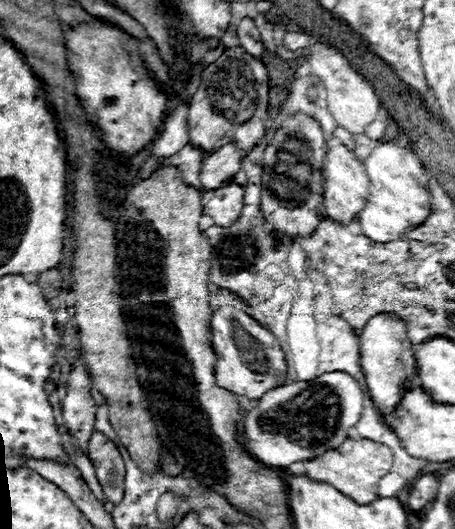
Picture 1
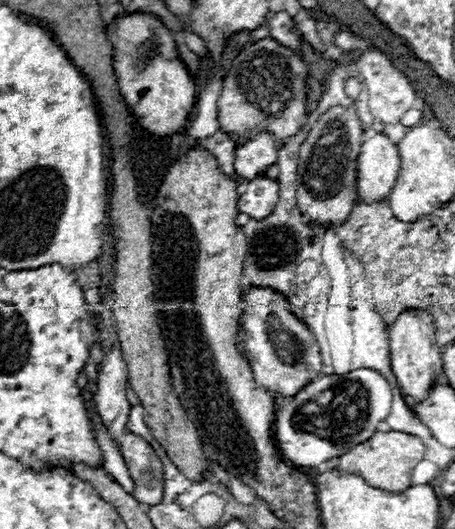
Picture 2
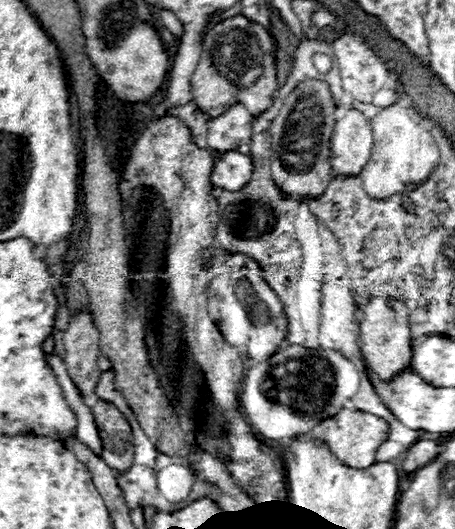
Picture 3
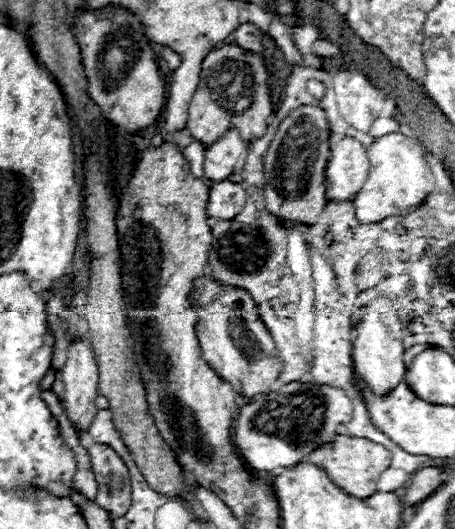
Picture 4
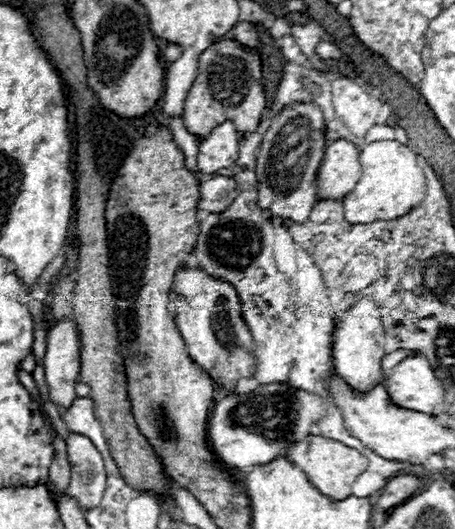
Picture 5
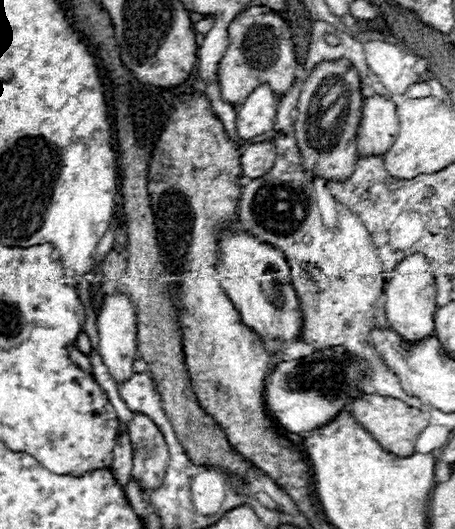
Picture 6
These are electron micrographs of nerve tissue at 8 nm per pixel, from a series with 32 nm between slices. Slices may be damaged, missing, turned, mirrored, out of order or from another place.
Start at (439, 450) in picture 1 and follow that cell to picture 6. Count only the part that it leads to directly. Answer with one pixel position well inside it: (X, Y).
(425, 372)

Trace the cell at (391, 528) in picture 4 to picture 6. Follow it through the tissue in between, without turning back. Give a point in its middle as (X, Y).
(377, 501)

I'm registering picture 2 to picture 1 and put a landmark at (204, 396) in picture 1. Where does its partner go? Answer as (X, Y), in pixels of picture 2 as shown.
(241, 403)

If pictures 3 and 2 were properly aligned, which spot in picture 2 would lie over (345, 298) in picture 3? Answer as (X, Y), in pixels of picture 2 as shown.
(373, 317)

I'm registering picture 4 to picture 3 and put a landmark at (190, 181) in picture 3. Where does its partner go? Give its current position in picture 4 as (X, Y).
(184, 214)

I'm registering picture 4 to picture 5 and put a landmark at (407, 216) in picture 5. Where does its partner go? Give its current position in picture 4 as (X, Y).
(417, 209)

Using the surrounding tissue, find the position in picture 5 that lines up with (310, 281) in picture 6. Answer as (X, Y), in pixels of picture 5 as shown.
(260, 317)

